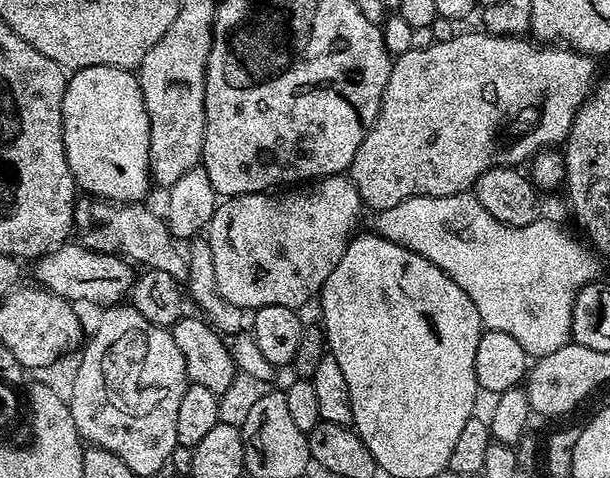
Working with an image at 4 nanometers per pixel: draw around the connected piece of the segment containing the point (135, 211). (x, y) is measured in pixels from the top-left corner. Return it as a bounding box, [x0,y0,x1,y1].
[74,195,189,283]

